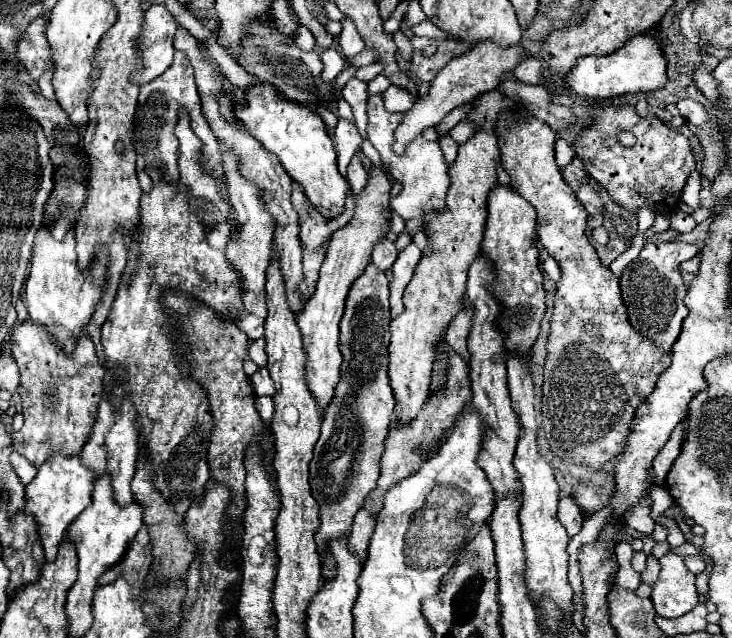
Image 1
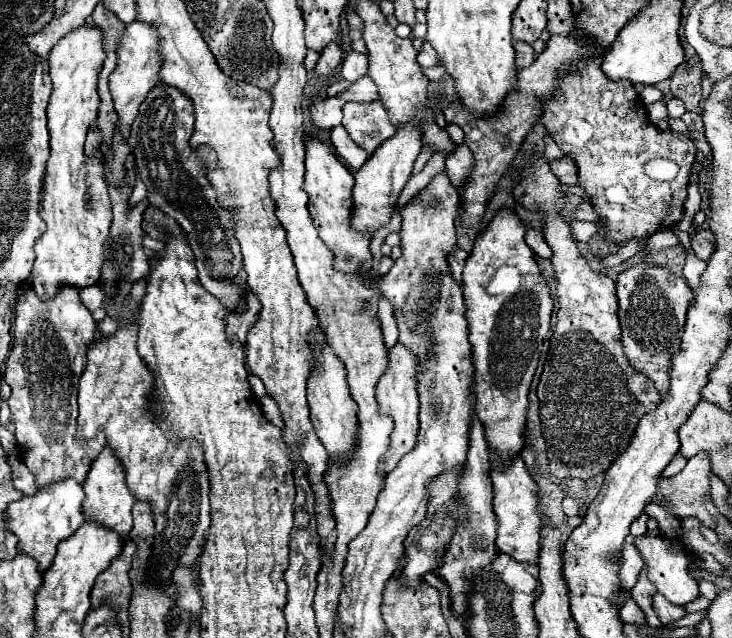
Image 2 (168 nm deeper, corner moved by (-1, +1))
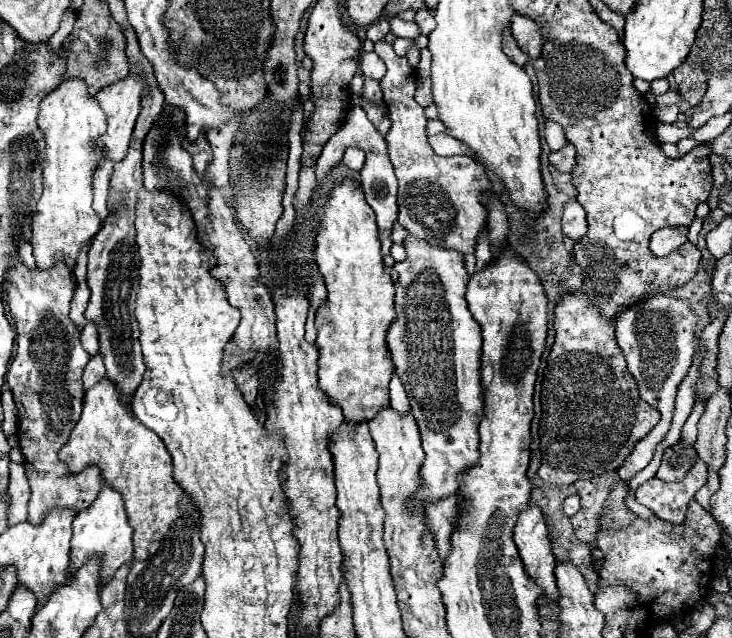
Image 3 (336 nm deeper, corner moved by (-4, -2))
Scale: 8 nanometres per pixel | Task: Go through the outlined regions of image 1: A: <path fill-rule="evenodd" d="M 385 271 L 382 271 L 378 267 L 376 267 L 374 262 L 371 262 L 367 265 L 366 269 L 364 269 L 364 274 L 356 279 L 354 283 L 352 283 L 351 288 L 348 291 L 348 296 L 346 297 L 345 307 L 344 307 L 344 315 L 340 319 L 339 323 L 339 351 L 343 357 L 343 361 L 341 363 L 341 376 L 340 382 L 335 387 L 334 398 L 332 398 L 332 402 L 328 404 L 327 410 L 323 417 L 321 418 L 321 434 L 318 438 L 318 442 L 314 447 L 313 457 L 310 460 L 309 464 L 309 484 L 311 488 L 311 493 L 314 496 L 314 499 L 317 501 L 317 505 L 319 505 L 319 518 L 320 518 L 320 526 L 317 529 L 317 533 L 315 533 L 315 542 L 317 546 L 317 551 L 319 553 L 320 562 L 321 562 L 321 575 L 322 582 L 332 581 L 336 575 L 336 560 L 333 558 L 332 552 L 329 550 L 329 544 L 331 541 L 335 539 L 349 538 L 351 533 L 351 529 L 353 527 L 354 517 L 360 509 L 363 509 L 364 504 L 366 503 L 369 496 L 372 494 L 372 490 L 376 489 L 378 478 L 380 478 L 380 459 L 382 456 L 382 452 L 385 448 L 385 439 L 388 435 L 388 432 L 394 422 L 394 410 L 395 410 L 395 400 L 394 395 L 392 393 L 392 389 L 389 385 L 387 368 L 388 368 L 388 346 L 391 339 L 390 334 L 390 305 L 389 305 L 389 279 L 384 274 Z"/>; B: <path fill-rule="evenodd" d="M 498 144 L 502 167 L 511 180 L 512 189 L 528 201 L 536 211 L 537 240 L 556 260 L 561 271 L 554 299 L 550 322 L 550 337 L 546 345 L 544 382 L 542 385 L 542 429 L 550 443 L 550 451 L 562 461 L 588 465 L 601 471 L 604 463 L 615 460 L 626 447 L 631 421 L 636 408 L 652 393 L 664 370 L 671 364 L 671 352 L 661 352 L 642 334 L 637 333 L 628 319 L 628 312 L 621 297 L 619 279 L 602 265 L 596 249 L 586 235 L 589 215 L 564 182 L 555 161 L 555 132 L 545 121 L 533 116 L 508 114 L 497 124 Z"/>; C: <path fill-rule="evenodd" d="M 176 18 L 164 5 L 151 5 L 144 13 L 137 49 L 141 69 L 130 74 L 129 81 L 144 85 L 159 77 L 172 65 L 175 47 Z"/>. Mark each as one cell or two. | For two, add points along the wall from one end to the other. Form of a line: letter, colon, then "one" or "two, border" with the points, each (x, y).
A: one
B: one
C: one

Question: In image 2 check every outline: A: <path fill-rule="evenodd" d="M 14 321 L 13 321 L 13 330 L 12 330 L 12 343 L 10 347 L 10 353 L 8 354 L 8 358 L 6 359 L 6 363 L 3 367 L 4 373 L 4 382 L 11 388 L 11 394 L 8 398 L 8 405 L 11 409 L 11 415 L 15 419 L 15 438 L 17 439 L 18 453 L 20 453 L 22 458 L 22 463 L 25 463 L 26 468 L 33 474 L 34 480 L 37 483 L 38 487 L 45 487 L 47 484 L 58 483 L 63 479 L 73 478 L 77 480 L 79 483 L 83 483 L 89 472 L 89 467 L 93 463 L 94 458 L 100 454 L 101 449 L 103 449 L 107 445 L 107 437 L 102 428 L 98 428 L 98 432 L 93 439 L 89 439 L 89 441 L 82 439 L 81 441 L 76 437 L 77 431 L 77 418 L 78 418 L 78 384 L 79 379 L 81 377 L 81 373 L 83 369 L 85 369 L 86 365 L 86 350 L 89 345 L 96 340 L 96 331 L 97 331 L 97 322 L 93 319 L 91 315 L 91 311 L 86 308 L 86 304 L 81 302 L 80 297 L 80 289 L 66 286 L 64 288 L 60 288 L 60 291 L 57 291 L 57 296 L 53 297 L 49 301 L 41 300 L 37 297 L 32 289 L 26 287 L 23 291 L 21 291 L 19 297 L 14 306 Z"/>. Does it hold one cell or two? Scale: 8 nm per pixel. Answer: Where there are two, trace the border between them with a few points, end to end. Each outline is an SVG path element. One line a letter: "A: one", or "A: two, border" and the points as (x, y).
A: one

